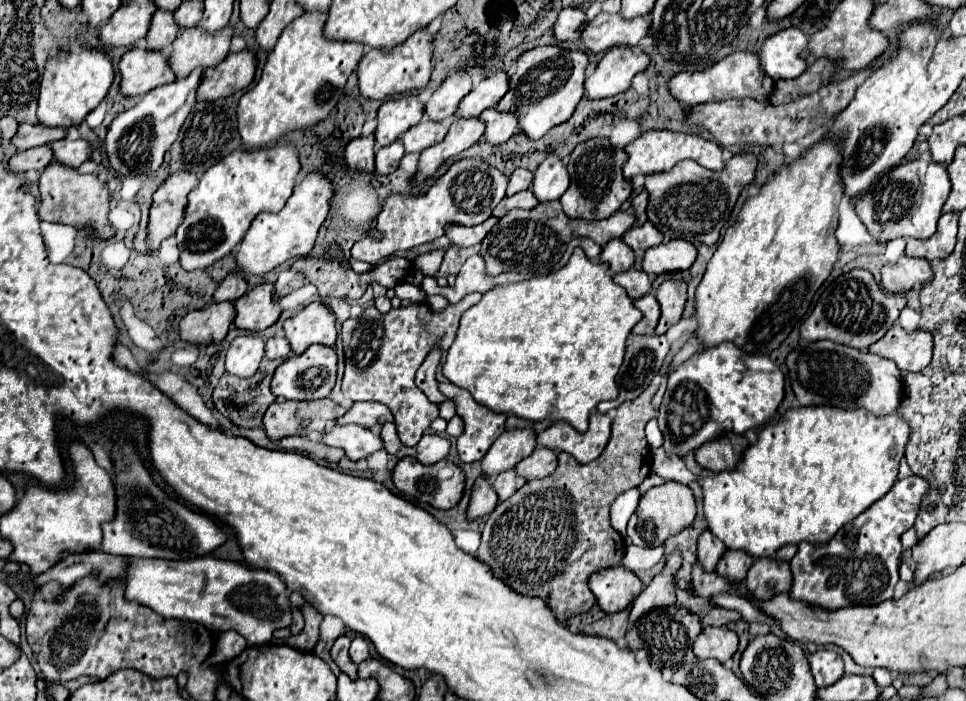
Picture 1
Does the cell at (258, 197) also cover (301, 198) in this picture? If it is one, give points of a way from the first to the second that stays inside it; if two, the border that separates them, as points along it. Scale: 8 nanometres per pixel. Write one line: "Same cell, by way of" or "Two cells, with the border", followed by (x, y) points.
Two cells, with the border (236, 251), (238, 245), (243, 241), (247, 230), (251, 227), (253, 220), (263, 212), (280, 212), (291, 197), (294, 186)

